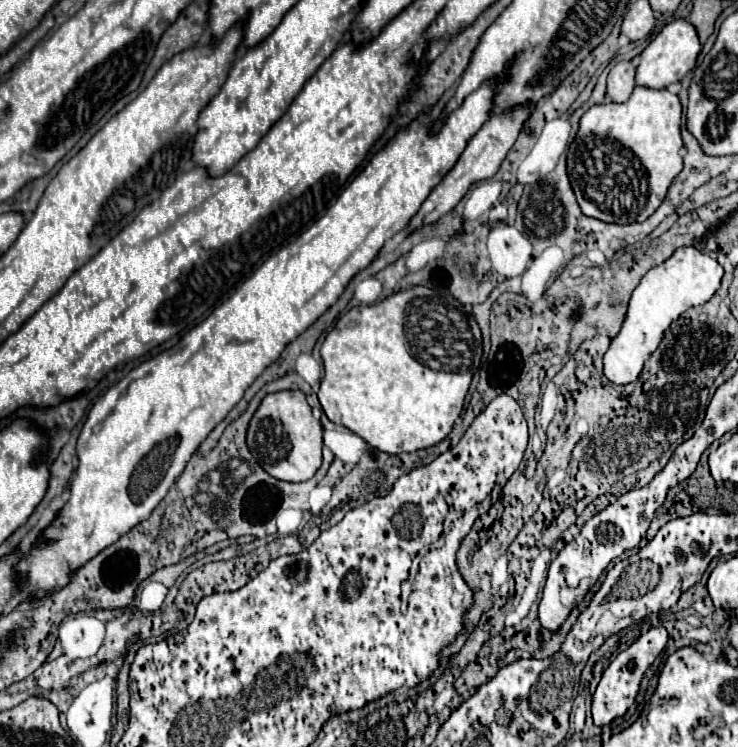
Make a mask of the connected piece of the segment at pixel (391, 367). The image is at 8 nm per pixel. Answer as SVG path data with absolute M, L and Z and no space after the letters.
M414 286L410 290L404 292L396 292L388 298L384 298L378 304L372 306L356 306L352 310L348 310L342 318L338 318L336 326L328 332L322 348L322 362L324 362L324 378L318 390L318 400L324 408L324 414L340 426L346 426L348 430L352 430L354 434L358 434L360 438L364 438L372 448L378 448L382 452L388 454L402 454L402 452L414 452L420 448L430 448L434 444L438 444L440 440L444 440L448 436L448 432L454 426L454 420L460 416L462 406L464 406L464 398L466 392L470 388L470 380L474 376L474 372L480 368L480 358L482 358L482 334L480 328L474 320L474 316L470 312L466 312L466 308L450 294L442 294L442 292L434 292L428 290L424 286Z

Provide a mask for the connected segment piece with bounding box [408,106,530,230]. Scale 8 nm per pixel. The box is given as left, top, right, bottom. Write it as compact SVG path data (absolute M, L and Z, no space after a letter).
M518 106L518 110L510 110L510 114L492 114L490 116L490 120L468 140L468 144L466 144L464 152L460 154L458 162L454 164L454 168L440 180L440 184L430 192L430 196L424 200L420 210L412 216L412 220L408 222L410 230L418 230L426 224L434 224L462 200L462 196L468 192L468 188L472 184L492 178L498 172L504 156L508 154L510 146L514 144L514 138L518 138L518 130L522 128L522 122L530 116L530 112L526 108L528 106Z

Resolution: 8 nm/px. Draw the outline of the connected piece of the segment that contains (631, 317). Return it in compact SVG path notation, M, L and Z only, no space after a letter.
M686 246L678 248L666 262L660 266L650 268L640 284L634 288L630 302L628 302L628 314L622 324L622 330L612 340L606 356L604 356L604 374L614 384L630 384L638 378L644 362L650 358L650 354L658 348L664 332L668 326L678 320L682 312L688 308L700 306L712 298L712 294L720 288L722 280L722 266L702 254L700 250Z

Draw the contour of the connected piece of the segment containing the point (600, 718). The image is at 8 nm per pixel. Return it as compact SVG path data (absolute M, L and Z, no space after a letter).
M664 626L658 628L650 628L646 634L642 634L630 648L626 648L624 652L620 652L614 662L604 670L604 676L592 696L592 716L594 716L594 724L596 726L606 726L612 720L620 718L626 714L626 710L634 704L640 682L646 674L646 670L652 666L652 662L662 654L662 650L666 648L668 642L668 632Z

